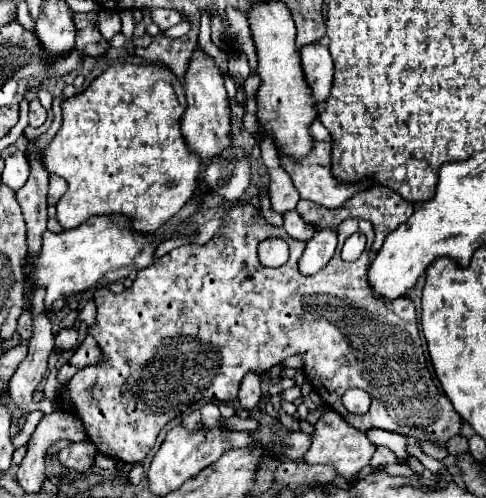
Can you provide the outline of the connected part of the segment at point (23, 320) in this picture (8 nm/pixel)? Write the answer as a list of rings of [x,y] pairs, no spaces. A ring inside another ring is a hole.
[[[25,310],[21,316],[19,316],[19,322],[17,322],[17,332],[23,340],[29,340],[31,338],[31,332],[33,332],[33,324],[31,324],[31,312]]]

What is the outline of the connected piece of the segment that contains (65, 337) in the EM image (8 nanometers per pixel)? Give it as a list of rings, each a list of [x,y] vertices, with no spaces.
[[[61,328],[59,334],[55,336],[55,348],[65,350],[65,352],[71,350],[75,346],[75,342],[77,342],[77,332],[71,328]]]

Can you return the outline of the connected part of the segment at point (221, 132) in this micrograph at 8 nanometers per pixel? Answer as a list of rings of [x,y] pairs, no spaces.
[[[197,48],[191,56],[189,70],[185,74],[185,96],[187,96],[187,110],[181,118],[181,132],[189,148],[199,154],[203,168],[209,164],[213,156],[217,156],[225,146],[231,144],[231,126],[229,126],[229,96],[223,84],[223,72],[215,64],[211,56],[207,56],[201,48]]]

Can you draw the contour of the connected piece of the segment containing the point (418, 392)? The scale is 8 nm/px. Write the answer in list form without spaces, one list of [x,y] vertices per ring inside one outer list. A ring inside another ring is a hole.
[[[239,204],[225,214],[227,226],[207,244],[189,244],[171,250],[153,266],[141,270],[133,286],[125,288],[121,294],[113,294],[105,286],[95,290],[97,324],[89,328],[89,334],[101,342],[103,360],[79,370],[69,384],[63,386],[63,394],[77,404],[77,414],[95,448],[125,464],[143,462],[155,446],[161,428],[185,410],[189,402],[203,398],[233,402],[237,400],[239,384],[247,372],[267,372],[293,354],[303,356],[305,376],[323,402],[361,432],[381,428],[435,446],[447,446],[453,436],[459,436],[463,418],[455,412],[451,400],[439,390],[427,370],[413,300],[407,296],[381,300],[381,296],[373,296],[369,288],[367,272],[375,238],[373,224],[369,224],[369,220],[345,220],[345,224],[337,228],[339,248],[331,262],[319,274],[301,276],[297,260],[305,250],[305,242],[291,238],[283,228],[269,226],[265,218],[257,218],[257,212],[259,210],[251,204]],[[353,232],[363,232],[367,236],[367,248],[359,260],[343,262],[339,252],[345,238]],[[261,236],[285,236],[291,252],[289,262],[281,268],[263,266],[257,258]],[[349,388],[361,388],[371,396],[371,408],[365,414],[351,414],[345,410],[341,396]]]

